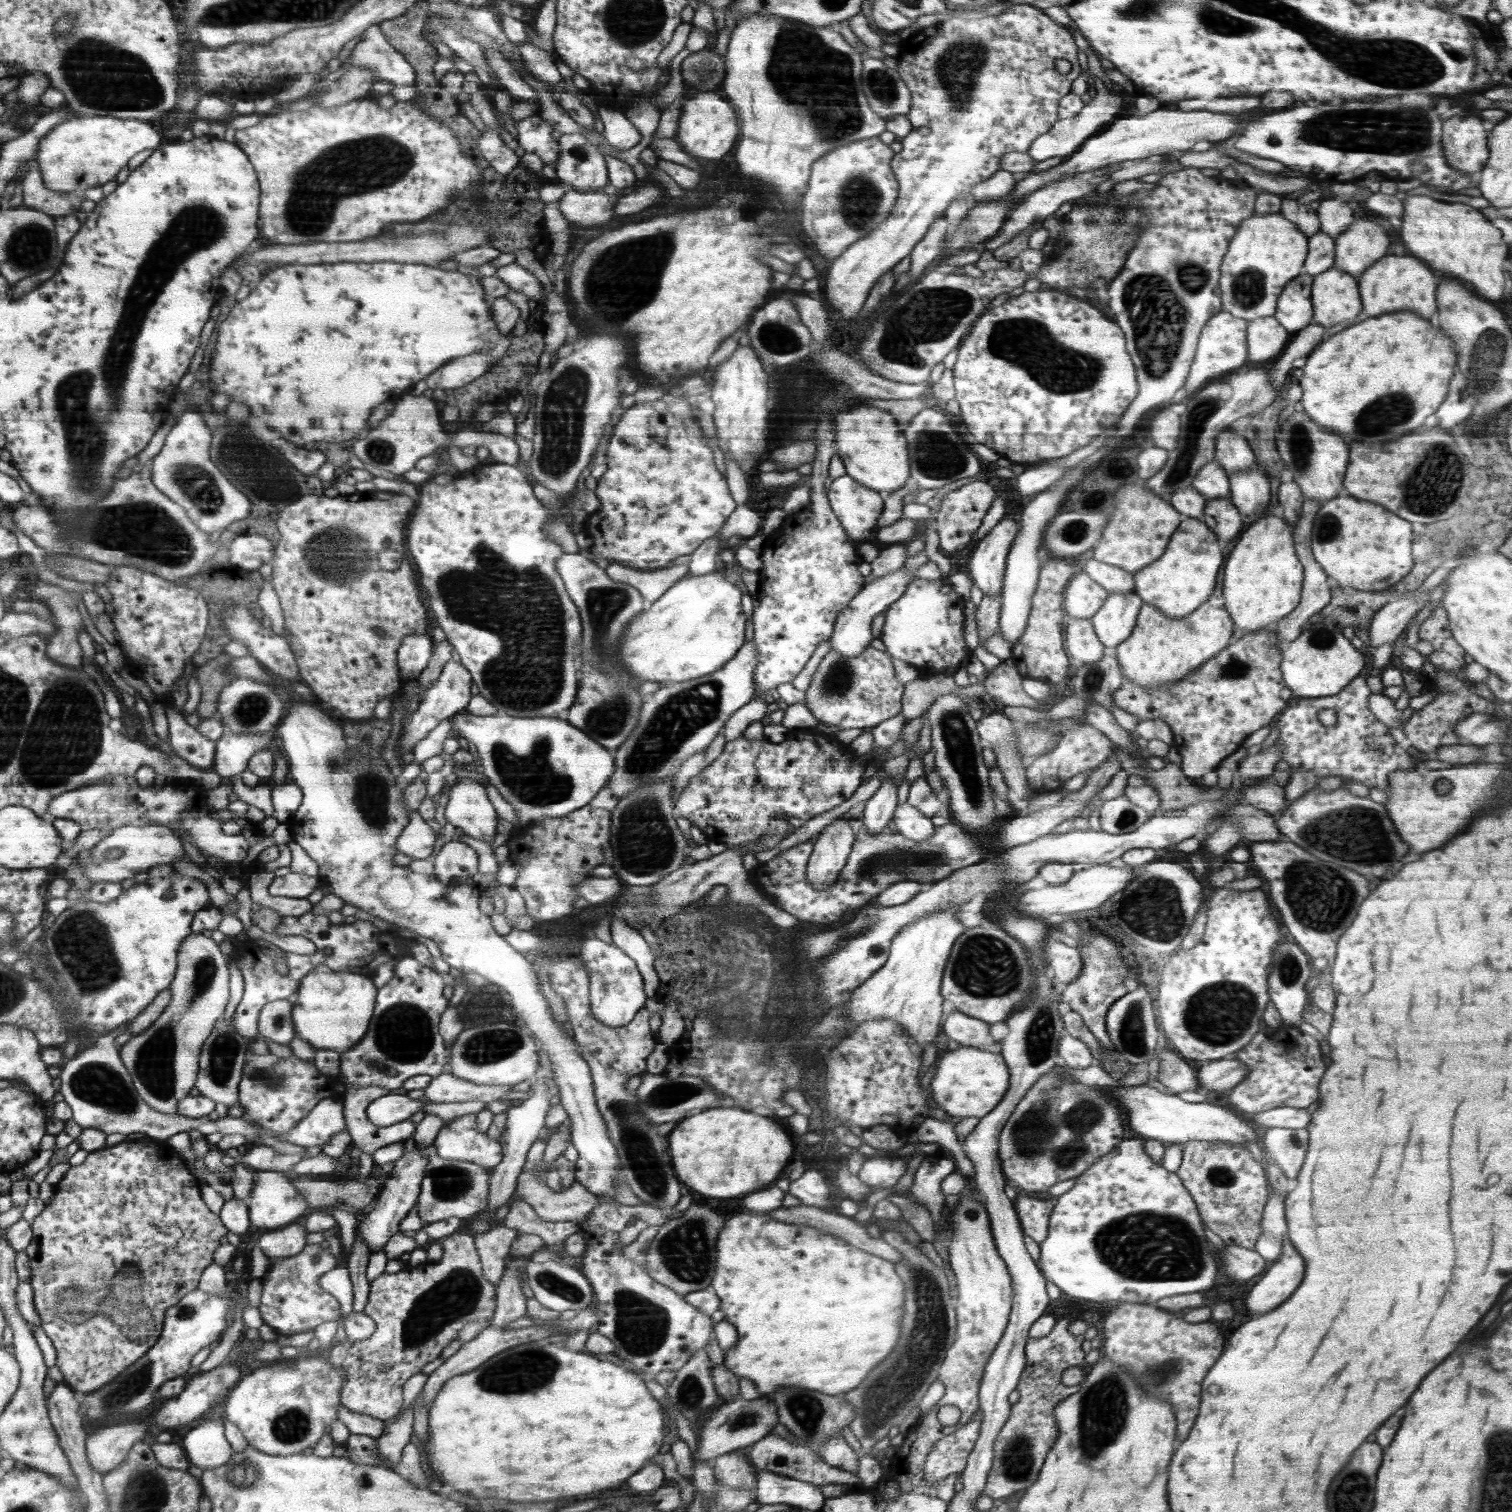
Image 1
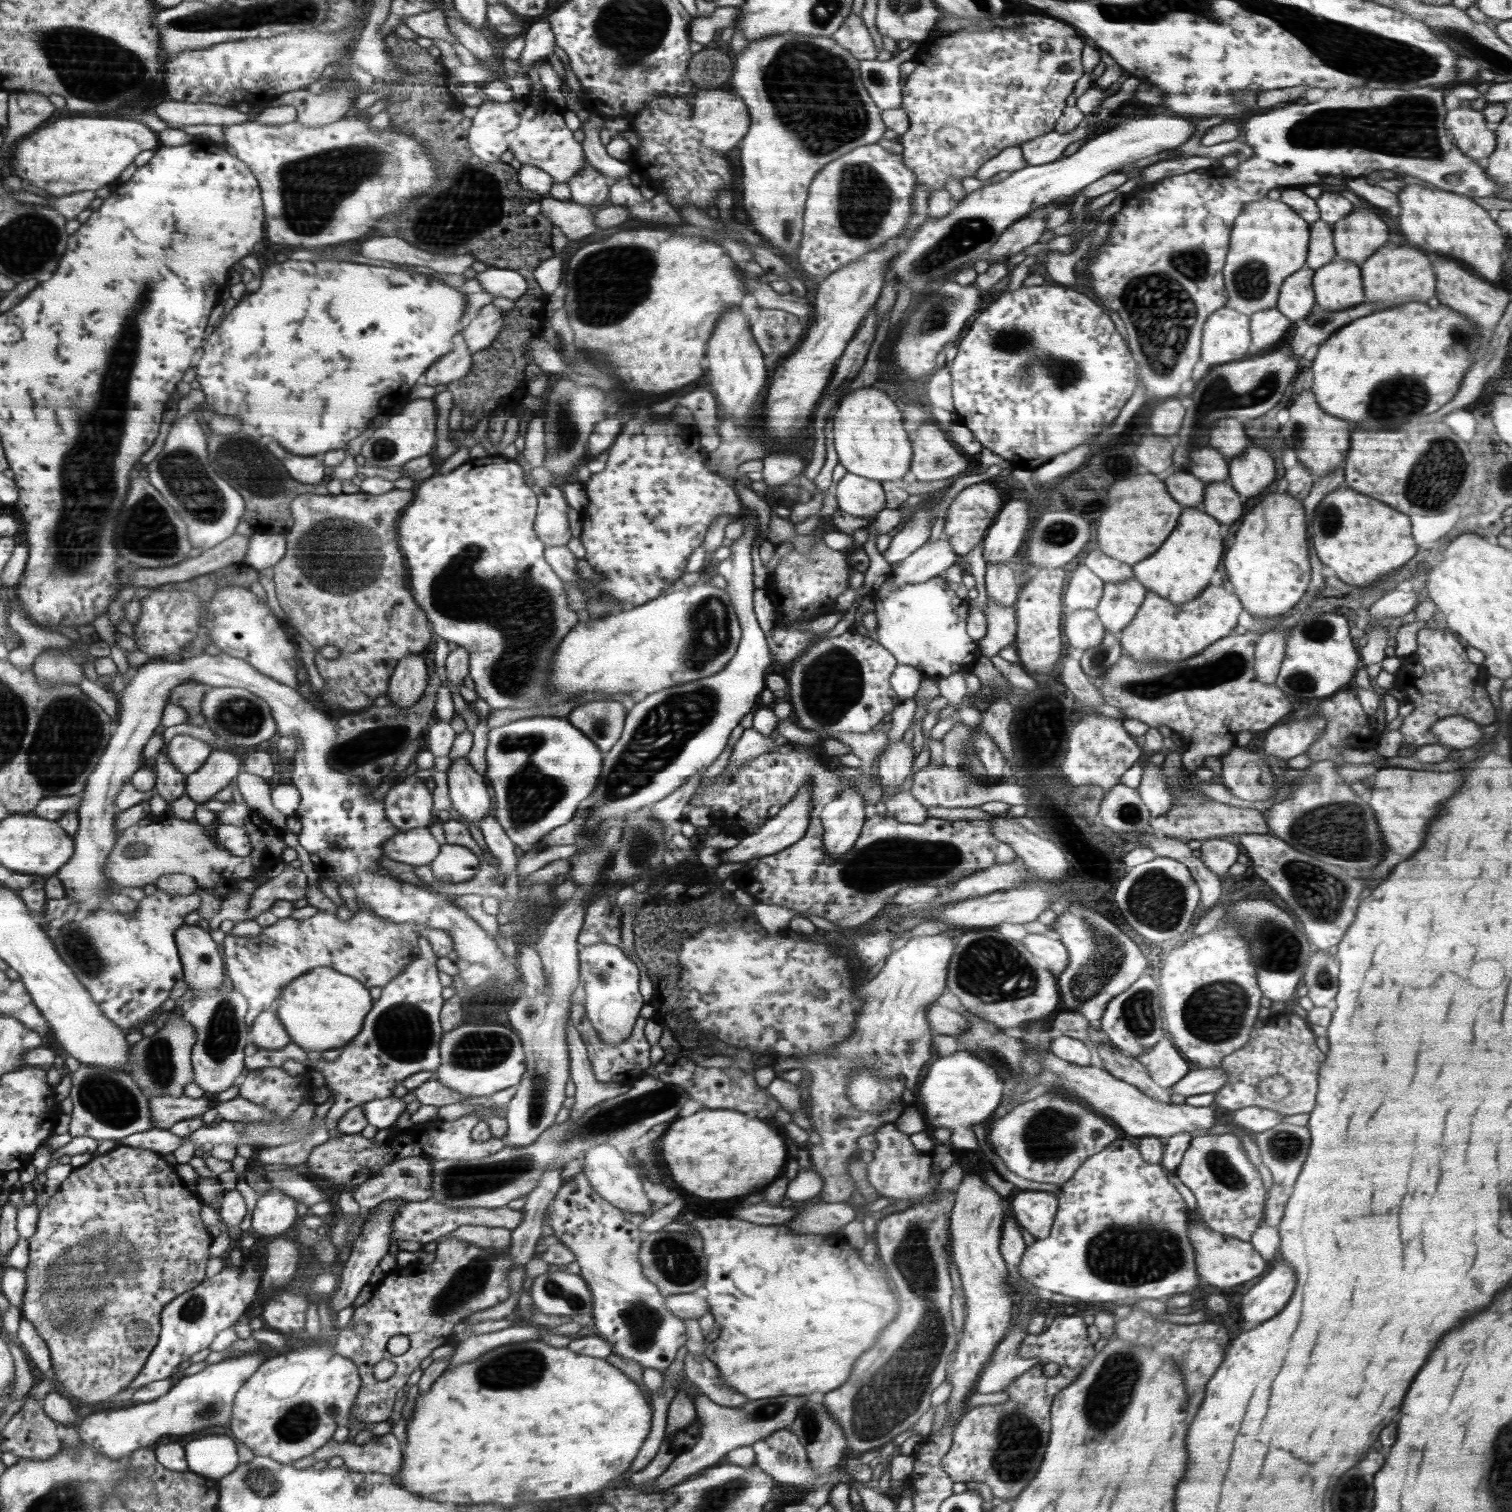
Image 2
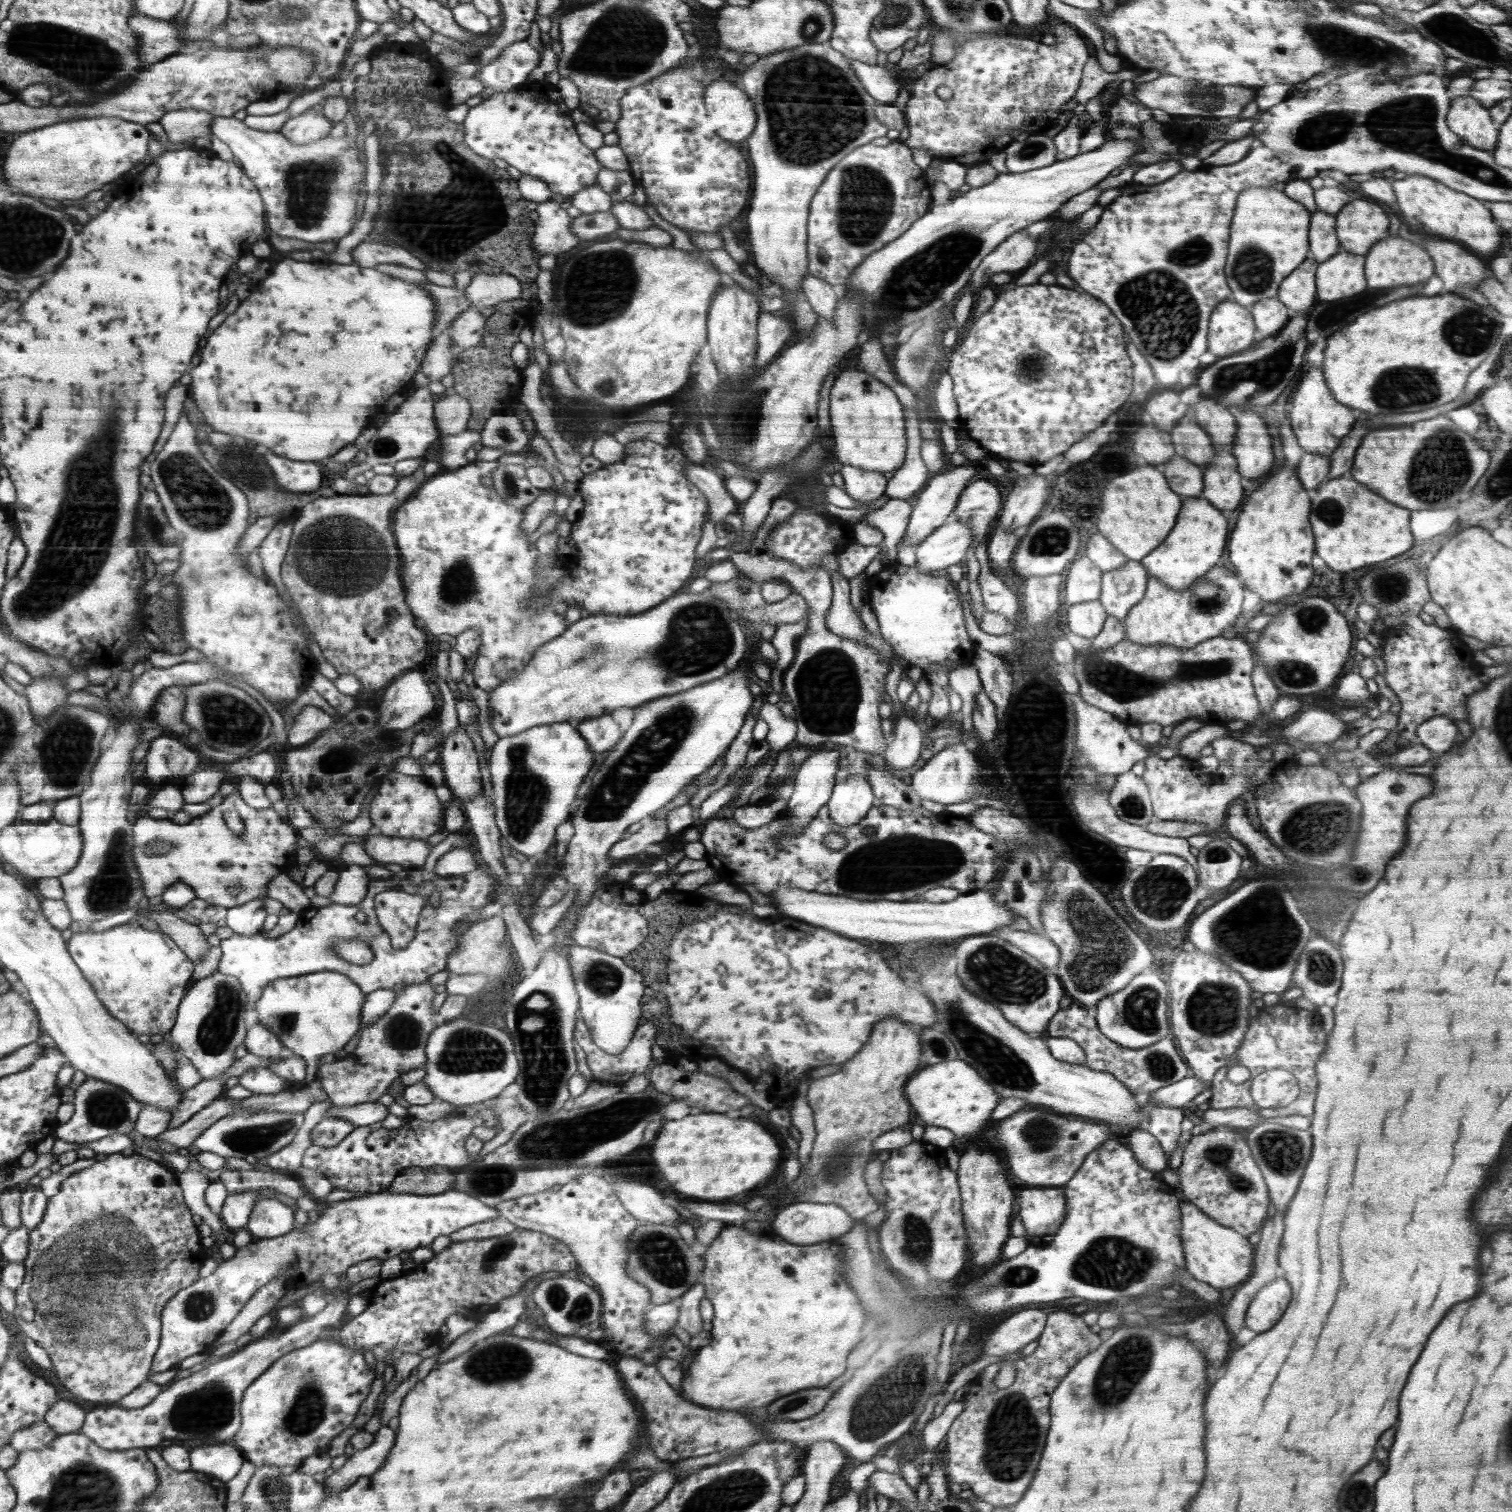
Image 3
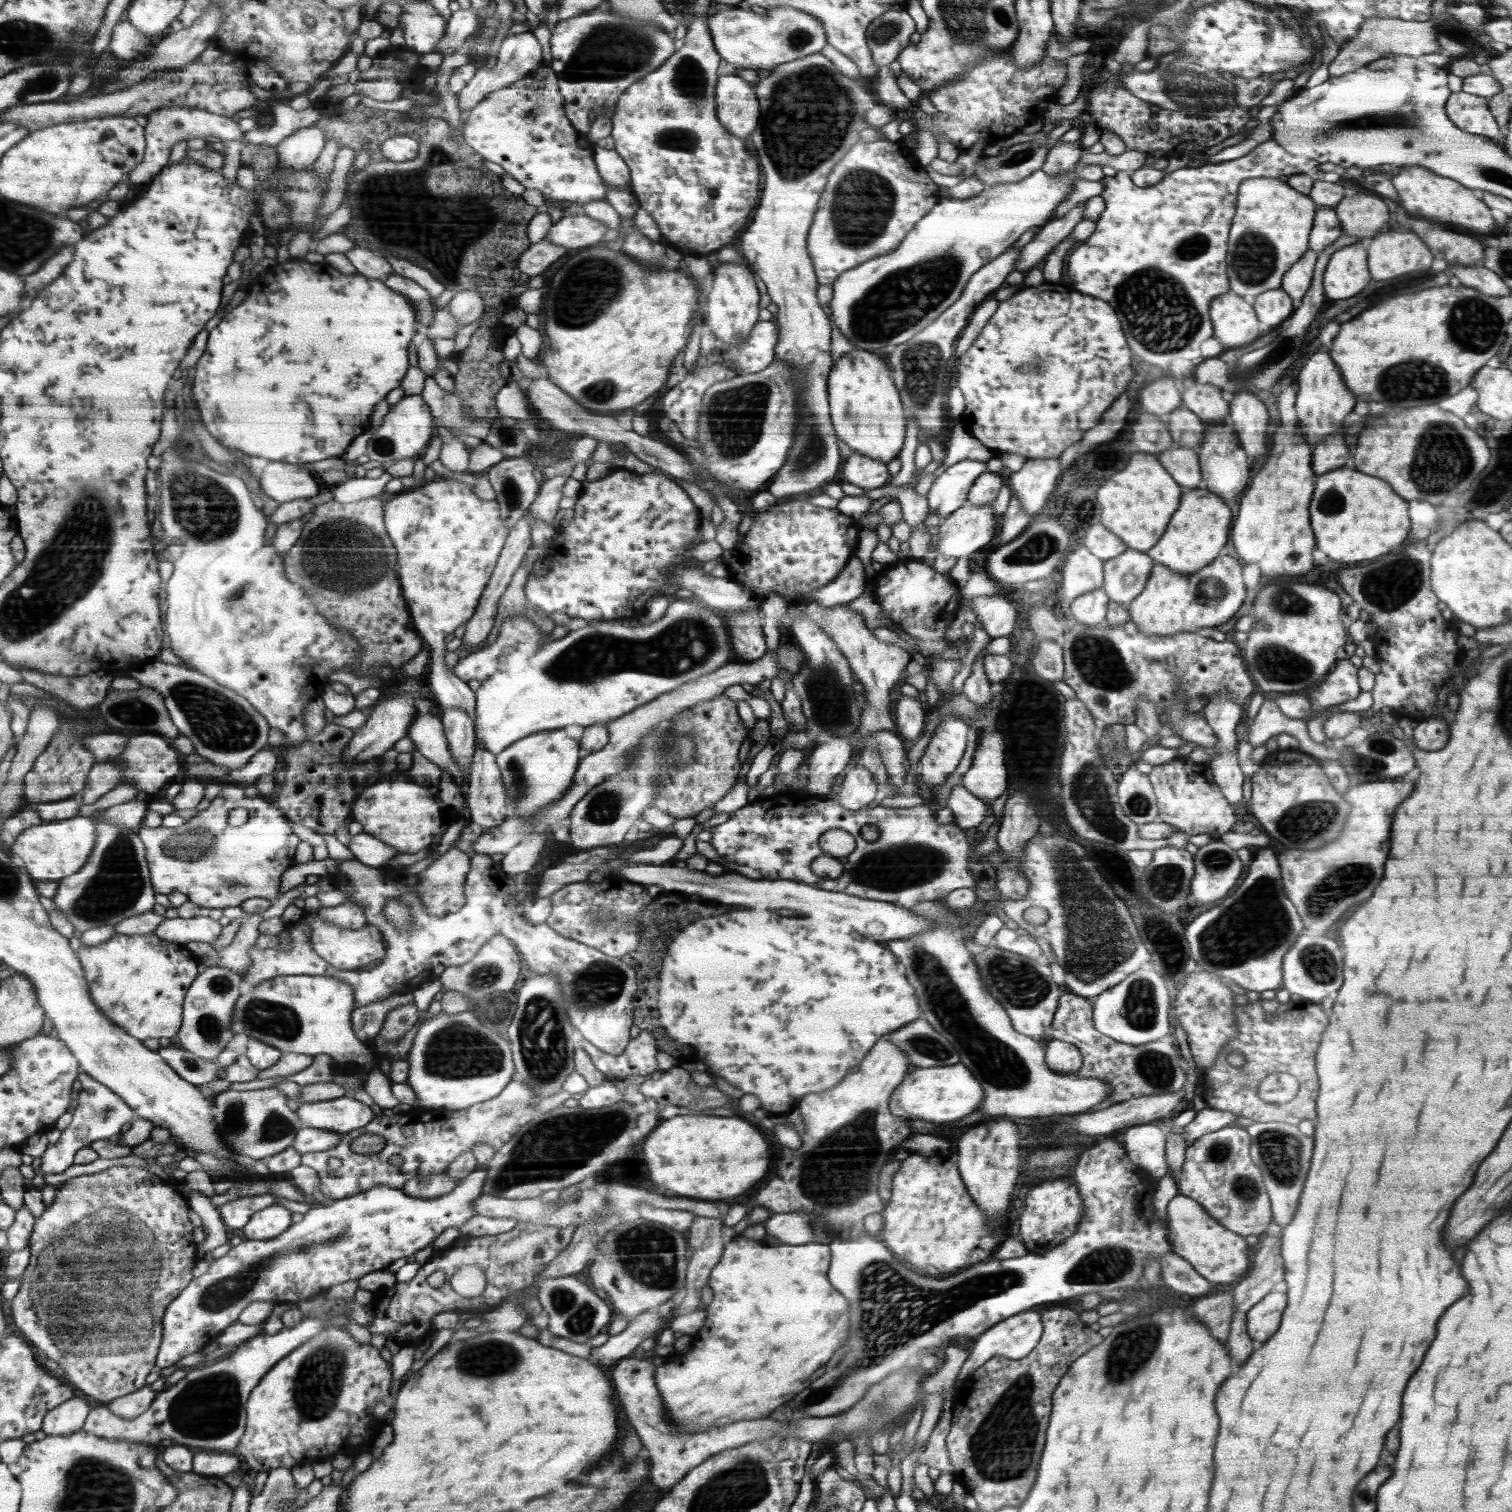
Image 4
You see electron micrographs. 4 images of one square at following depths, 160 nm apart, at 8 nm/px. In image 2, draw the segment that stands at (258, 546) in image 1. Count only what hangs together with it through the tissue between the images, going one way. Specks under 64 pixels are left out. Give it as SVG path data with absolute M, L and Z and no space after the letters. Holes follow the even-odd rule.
M254 533L250 536L243 565L256 570L274 567L285 555L286 540L286 536L282 534Z

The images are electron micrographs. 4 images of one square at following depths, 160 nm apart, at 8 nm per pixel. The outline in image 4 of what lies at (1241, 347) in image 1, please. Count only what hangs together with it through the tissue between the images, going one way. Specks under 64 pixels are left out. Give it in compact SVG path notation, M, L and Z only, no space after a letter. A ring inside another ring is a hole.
M1232 292L1217 296L1216 299L1212 300L1210 303L1210 318L1214 322L1214 336L1220 338L1226 348L1248 344L1248 342L1252 342L1262 335L1253 305L1243 296L1238 296Z

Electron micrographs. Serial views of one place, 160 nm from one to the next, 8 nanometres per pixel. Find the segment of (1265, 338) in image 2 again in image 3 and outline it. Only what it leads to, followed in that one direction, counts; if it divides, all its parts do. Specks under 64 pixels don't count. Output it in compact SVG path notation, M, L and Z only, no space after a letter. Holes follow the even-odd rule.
M1278 297L1259 300L1249 308L1255 322L1254 340L1256 344L1262 339L1273 337L1286 326L1292 312L1278 300Z

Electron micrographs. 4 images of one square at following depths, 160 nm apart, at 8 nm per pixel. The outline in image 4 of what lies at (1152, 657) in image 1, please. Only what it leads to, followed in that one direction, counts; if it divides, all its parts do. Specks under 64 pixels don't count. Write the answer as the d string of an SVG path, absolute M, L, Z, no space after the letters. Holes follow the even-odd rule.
M1218 555L1214 560L1192 575L1183 575L1163 564L1152 567L1144 590L1130 603L1128 608L1130 618L1136 623L1140 631L1150 635L1170 636L1183 632L1195 632L1200 628L1216 627L1226 623L1240 610L1244 604L1246 587L1242 580L1242 566L1240 562L1229 555Z

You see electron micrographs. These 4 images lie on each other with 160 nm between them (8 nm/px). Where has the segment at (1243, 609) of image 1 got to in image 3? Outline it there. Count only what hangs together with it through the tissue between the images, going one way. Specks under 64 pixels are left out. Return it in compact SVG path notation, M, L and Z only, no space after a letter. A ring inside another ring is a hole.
M1286 462L1276 474L1270 475L1252 491L1227 542L1236 574L1242 578L1244 588L1260 596L1262 604L1272 604L1286 596L1304 592L1314 576L1311 560L1315 537L1309 521L1311 499L1296 470Z

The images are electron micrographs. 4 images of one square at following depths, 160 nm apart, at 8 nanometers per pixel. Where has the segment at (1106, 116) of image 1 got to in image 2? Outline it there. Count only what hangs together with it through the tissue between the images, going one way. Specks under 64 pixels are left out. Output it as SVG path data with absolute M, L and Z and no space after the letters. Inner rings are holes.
M1086 116L1072 132L1062 134L1054 130L1022 143L1020 148L1025 163L1030 166L1040 166L1060 159L1063 156L1062 152L1065 148L1068 148L1069 144L1087 138L1086 136L1090 132L1088 128L1092 128L1093 124L1097 124L1098 119L1099 117L1096 116Z

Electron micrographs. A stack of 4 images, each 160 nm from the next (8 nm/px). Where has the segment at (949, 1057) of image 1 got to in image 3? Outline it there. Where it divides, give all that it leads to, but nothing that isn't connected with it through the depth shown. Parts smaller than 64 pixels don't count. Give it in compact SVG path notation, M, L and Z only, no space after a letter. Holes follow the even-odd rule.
M964 1060L942 1062L924 1067L905 1088L909 1104L914 1107L918 1118L932 1127L948 1128L955 1134L954 1142L970 1138L991 1120L990 1114L1000 1102L1000 1096L974 1068Z

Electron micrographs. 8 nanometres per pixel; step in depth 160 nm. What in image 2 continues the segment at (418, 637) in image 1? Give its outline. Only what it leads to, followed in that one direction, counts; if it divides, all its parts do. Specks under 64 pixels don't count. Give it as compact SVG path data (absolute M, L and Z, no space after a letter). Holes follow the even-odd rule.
M421 654L405 656L397 665L387 697L390 704L404 709L416 704L425 694L428 666Z

